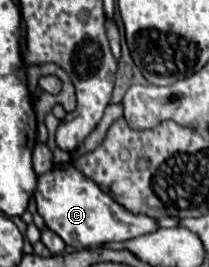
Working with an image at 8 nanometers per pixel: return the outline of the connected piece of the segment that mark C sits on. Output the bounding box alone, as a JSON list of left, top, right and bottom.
[34,162,158,250]

